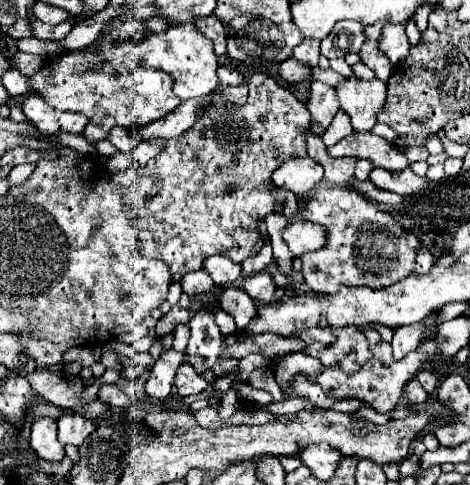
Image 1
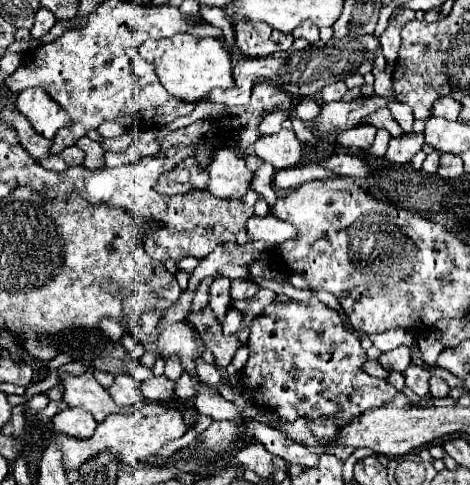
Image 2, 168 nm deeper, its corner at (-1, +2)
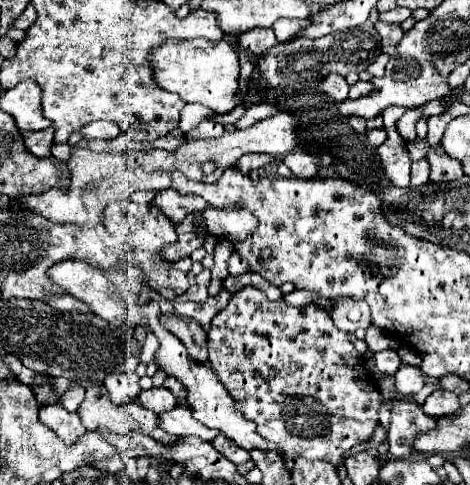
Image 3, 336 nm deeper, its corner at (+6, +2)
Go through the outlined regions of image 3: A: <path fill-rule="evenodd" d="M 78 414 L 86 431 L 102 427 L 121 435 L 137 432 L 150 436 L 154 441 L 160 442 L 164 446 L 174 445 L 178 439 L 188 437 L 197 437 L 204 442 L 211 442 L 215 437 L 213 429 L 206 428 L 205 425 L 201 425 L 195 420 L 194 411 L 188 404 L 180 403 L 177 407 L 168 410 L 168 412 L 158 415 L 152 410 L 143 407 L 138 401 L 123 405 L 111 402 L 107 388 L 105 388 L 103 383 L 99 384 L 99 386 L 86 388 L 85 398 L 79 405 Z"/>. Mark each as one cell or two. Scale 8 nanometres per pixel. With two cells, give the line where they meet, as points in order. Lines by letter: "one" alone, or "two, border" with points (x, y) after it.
A: two, border (159, 415), (159, 424), (167, 432), (178, 438)

